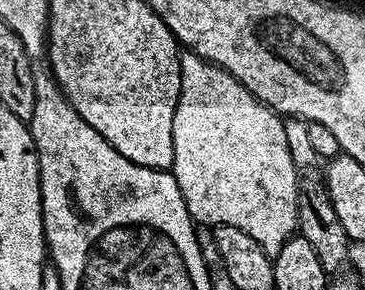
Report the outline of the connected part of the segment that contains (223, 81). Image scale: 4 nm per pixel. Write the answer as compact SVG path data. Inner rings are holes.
M194 55L184 56L179 102L173 115L173 151L173 172L191 220L200 226L241 227L245 235L257 239L268 257L278 256L284 243L296 232L301 204L301 177L290 157L280 114L258 101L234 75L218 65Z

